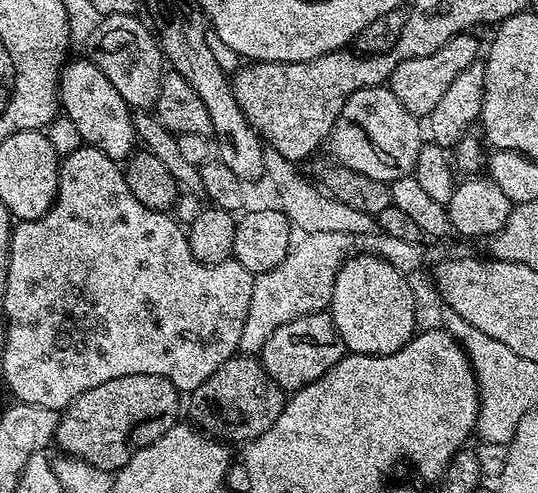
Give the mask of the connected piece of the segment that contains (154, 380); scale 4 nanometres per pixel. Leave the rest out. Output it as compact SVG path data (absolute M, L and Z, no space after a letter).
M158 375L115 377L64 408L57 421L56 446L101 471L116 473L139 449L159 441L159 437L178 426L177 414L183 411L180 398L177 386Z

